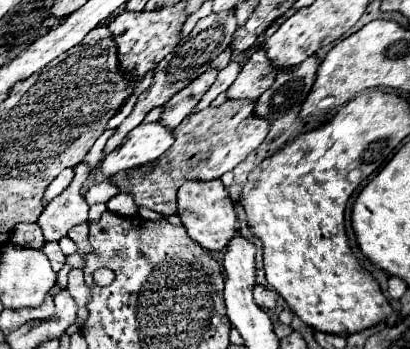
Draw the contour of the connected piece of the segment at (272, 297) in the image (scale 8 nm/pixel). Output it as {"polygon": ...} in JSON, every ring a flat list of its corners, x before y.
{"polygon":[[257,285,257,287,253,289,253,297,255,297,255,303,257,303,259,307,263,307,263,309,275,307,275,305,277,305,277,299,279,299,279,295,277,295,273,289,267,289,267,287,263,287,263,285]]}

